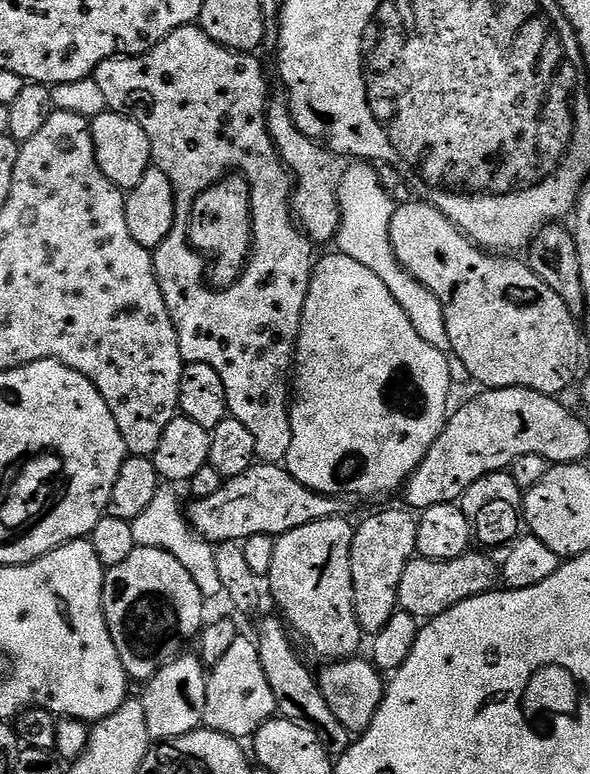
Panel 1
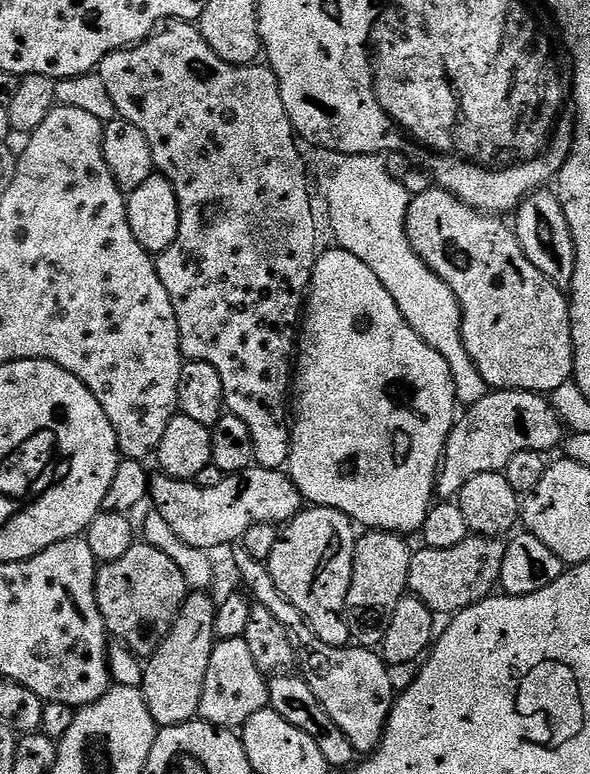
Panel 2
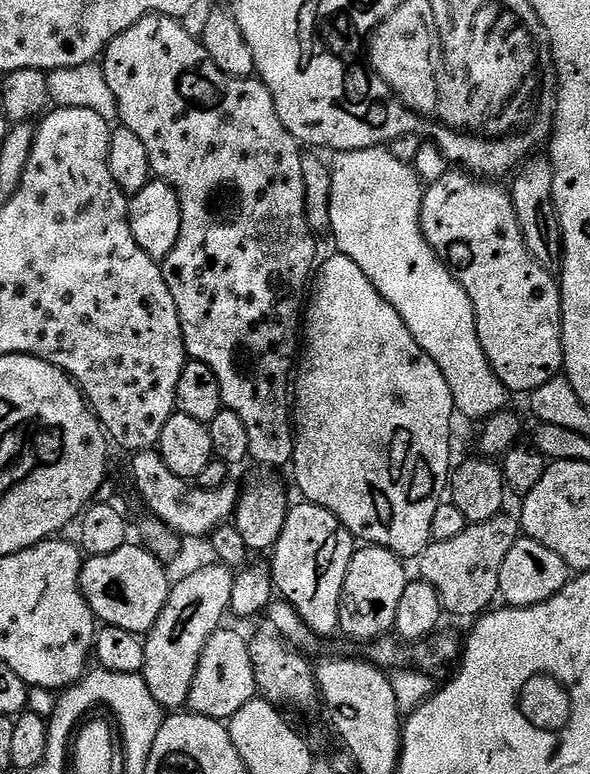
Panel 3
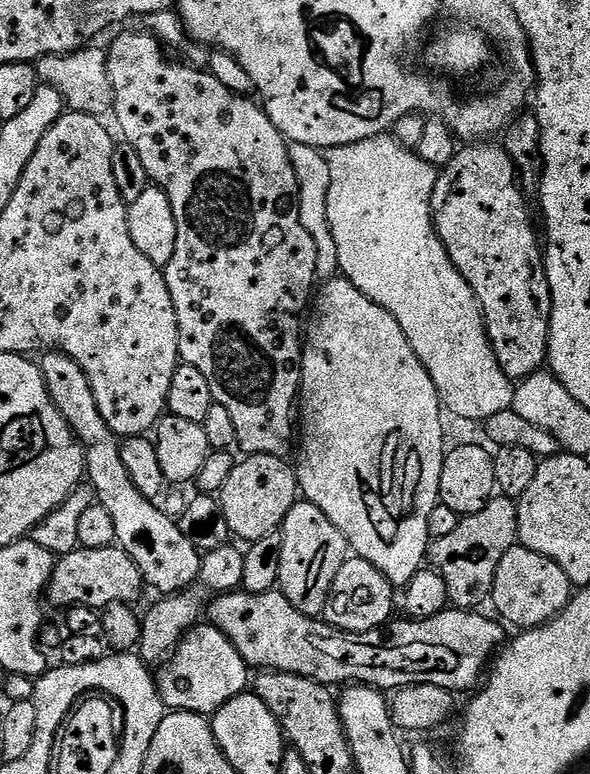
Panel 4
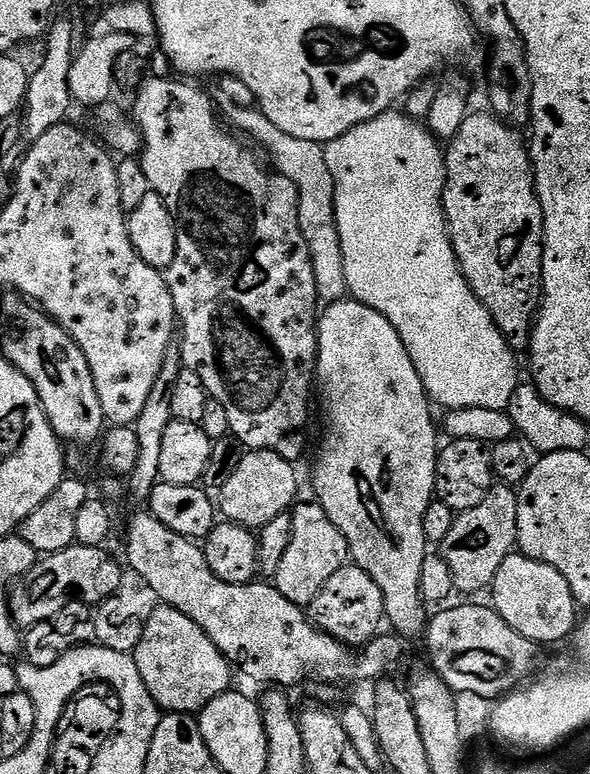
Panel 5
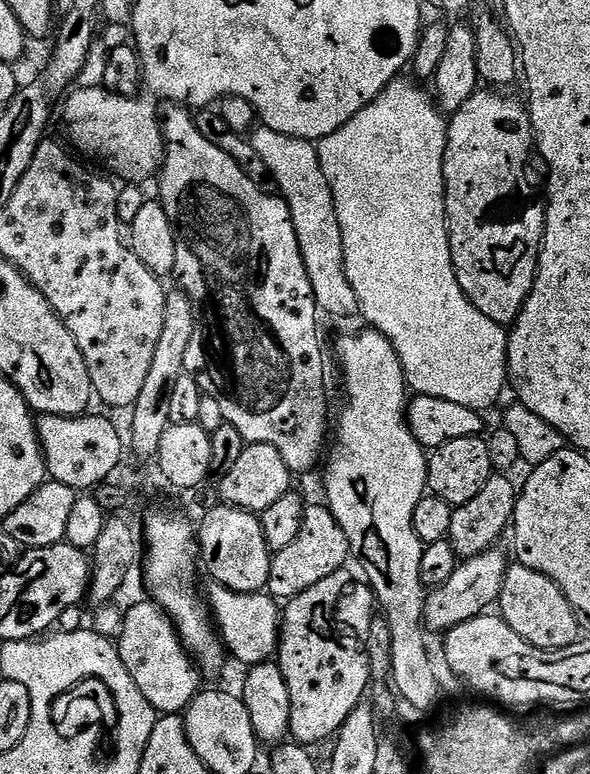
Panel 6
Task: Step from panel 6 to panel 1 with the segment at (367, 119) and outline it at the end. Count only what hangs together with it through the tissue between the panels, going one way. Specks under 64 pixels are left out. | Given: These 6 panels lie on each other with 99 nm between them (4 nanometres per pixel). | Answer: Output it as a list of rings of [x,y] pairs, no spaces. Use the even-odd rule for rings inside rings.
[[[352,162],[343,169],[338,190],[340,203],[340,230],[338,233],[338,248],[345,256],[354,258],[354,262],[362,262],[366,270],[374,270],[382,282],[386,282],[386,290],[394,294],[394,302],[406,310],[406,318],[414,322],[414,330],[430,342],[439,352],[447,354],[448,365],[452,371],[453,381],[469,379],[466,366],[462,366],[462,358],[454,354],[450,346],[450,334],[446,332],[446,317],[440,299],[433,292],[426,290],[422,282],[418,282],[400,265],[391,242],[390,222],[397,210],[393,193],[384,189],[377,169],[368,162]]]

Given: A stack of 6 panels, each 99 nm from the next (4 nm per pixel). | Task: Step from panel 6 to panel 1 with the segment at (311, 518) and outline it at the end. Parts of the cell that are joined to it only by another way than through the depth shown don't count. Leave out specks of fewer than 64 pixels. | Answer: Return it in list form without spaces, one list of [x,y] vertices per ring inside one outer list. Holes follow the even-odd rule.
[[[329,518],[326,520],[319,520],[318,522],[310,522],[306,526],[298,526],[294,530],[290,530],[286,534],[275,537],[276,545],[274,546],[274,566],[270,566],[266,577],[267,587],[270,589],[270,596],[276,599],[276,604],[280,607],[278,610],[279,615],[286,621],[287,627],[291,629],[297,636],[300,635],[306,643],[312,647],[312,652],[316,656],[321,656],[321,661],[335,662],[337,660],[347,660],[355,657],[356,652],[360,648],[360,639],[362,639],[362,633],[360,630],[360,623],[356,617],[356,610],[354,608],[354,590],[352,589],[352,575],[350,574],[350,550],[352,549],[352,534],[354,528],[350,523],[347,524],[344,518]]]

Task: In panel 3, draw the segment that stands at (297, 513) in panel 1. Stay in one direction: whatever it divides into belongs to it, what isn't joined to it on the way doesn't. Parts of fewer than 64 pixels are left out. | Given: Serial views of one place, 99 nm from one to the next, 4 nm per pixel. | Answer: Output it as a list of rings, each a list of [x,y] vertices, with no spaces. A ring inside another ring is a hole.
[[[159,451],[137,452],[131,457],[132,480],[136,483],[136,492],[140,500],[149,508],[151,515],[162,520],[164,525],[177,536],[211,537],[217,528],[223,528],[236,515],[236,504],[240,500],[241,489],[232,482],[224,484],[218,490],[195,490],[188,496],[189,481],[178,478],[170,466],[160,456]]]

